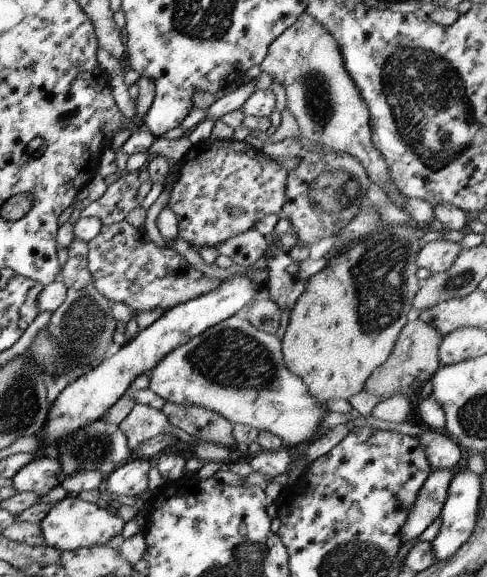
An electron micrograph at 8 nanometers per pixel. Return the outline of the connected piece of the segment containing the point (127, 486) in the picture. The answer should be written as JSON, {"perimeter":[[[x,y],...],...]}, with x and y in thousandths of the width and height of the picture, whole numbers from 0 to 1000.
{"perimeter":[[[275,790],[242,808],[218,827],[218,853],[242,858],[281,858],[300,847],[300,821],[308,813],[304,795]]]}

